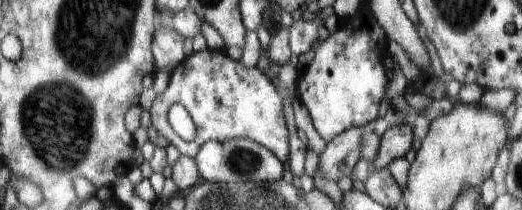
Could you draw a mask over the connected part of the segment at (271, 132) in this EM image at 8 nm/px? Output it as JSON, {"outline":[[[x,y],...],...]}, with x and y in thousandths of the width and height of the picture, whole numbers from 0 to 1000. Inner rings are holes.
{"outline":[[[395,229],[389,243],[370,248],[366,267],[356,267],[339,319],[333,319],[322,414],[312,443],[299,452],[285,529],[291,590],[303,643],[314,652],[324,686],[335,690],[347,743],[374,757],[379,710],[400,667],[431,671],[446,652],[467,652],[511,695],[538,762],[554,748],[554,671],[550,671],[554,624],[550,624],[550,586],[542,567],[542,490],[538,490],[538,462],[527,433],[523,395],[511,376],[511,362],[492,314],[473,324],[458,286],[446,286],[427,233],[406,238]],[[331,495],[351,500],[372,576],[375,638],[364,676],[351,671],[331,624],[324,586],[322,529]]]}

